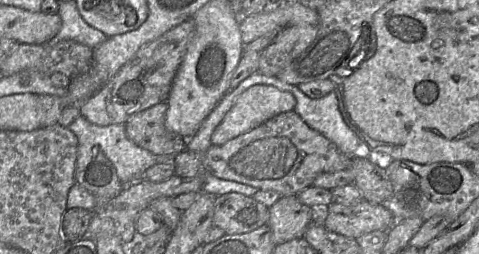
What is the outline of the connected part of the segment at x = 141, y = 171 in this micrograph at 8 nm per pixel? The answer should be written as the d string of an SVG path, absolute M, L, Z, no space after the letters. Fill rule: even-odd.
M79 116L68 126L68 129L76 135L78 145L91 144L92 146L98 146L111 161L120 181L124 185L129 185L144 179L146 170L165 158L157 156L132 142L126 134L124 124L99 126L89 122L84 117Z

